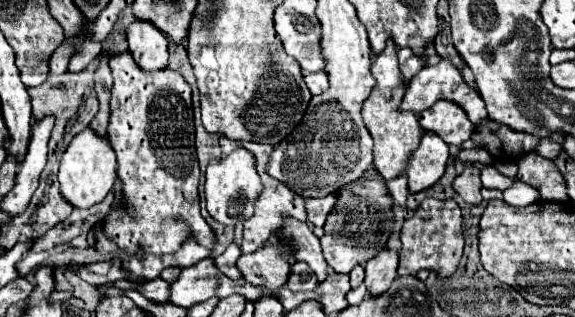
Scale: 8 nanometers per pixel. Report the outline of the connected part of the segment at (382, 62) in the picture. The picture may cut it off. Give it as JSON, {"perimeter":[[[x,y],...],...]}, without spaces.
{"perimeter":[[[391,40],[385,46],[385,50],[379,56],[373,58],[371,72],[373,72],[373,78],[377,80],[377,84],[375,84],[371,96],[363,104],[363,120],[365,120],[369,134],[375,140],[373,166],[385,180],[393,180],[393,178],[405,174],[407,162],[421,142],[421,128],[419,128],[417,116],[399,112],[399,104],[401,104],[403,94],[405,94],[405,84],[401,84],[401,72],[399,72],[399,62],[397,62],[397,46]]]}

